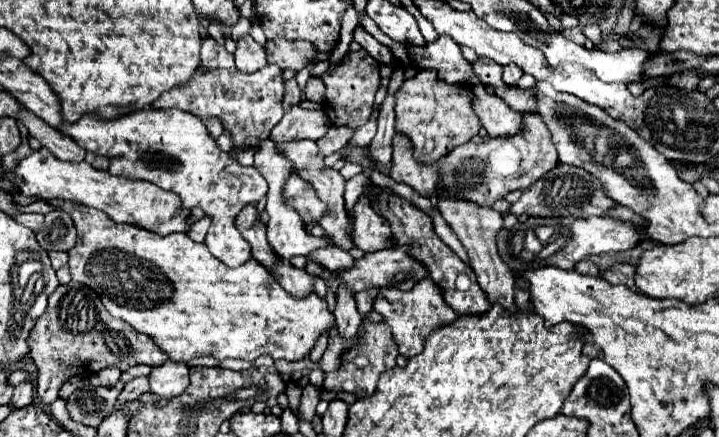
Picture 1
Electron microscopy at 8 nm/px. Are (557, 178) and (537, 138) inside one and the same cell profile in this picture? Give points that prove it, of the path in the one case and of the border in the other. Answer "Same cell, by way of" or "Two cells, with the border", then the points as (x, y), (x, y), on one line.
Two cells, with the border (521, 192), (530, 188), (541, 176), (550, 172), (560, 163)

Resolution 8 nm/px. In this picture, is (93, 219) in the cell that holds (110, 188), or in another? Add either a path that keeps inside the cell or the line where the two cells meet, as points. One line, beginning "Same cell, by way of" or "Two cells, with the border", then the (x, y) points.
Two cells, with the border (52, 202), (53, 200), (61, 199), (84, 205), (84, 207), (93, 207), (106, 212), (117, 222), (136, 224), (141, 226), (141, 228), (150, 230)

